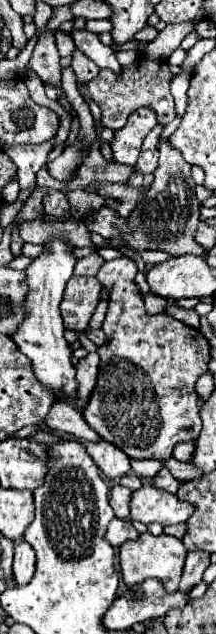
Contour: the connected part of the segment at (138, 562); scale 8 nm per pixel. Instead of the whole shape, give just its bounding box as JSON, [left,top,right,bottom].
[119,532,187,592]

